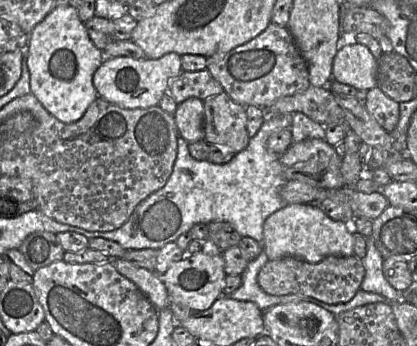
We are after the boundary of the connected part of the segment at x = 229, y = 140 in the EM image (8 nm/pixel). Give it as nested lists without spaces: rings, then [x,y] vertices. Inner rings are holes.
[[[226,92],[205,100],[204,137],[209,145],[222,146],[235,154],[244,150],[250,140],[247,131],[246,107],[232,100]]]

